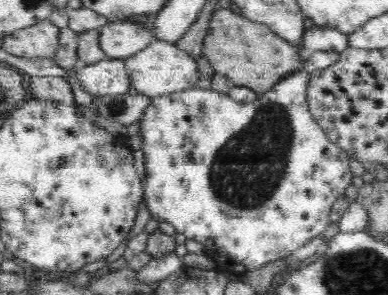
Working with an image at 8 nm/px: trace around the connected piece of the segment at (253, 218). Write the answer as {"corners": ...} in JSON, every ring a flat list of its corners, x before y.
{"corners":[[307,57,304,58,304,66,300,67,298,70,292,71,288,73,280,82,276,82,269,91,263,92,259,95,255,102,243,103,237,100,234,100,229,94,220,93,214,91,213,89,200,89,195,87,190,87,188,89,182,89,181,91,165,94,158,97,151,97,150,106,144,110,144,114,142,114,142,118,139,120,140,124,140,132,139,134,143,136,143,145,142,149,145,154,145,170,147,171,146,180,143,181,143,189,144,189,144,202,148,206,150,213,152,214,152,218,154,218,158,222,167,222,170,223,179,234,183,234,186,239,196,240,196,242,200,242,202,246,204,246,204,254,208,256,214,263,218,265,220,271,229,268,237,268,240,270,257,270,259,267,264,267,267,263,270,263,274,260,284,259,291,256,294,251,297,251,299,248,302,248,304,244,306,244,312,238,315,238,319,235,323,235,325,229,329,226,330,221,330,212,332,210,332,206,334,206,334,202,336,202,340,197,345,197,346,188,350,186,352,183,352,178,354,174,350,171,350,167,348,166,348,162,351,160,350,154,348,154,342,147,334,144,325,133,325,130,322,130,322,127,319,126,318,122,314,120,312,117,312,113,309,111,308,101,306,98,306,88,308,88,308,82,310,82,310,66,308,64]]}

